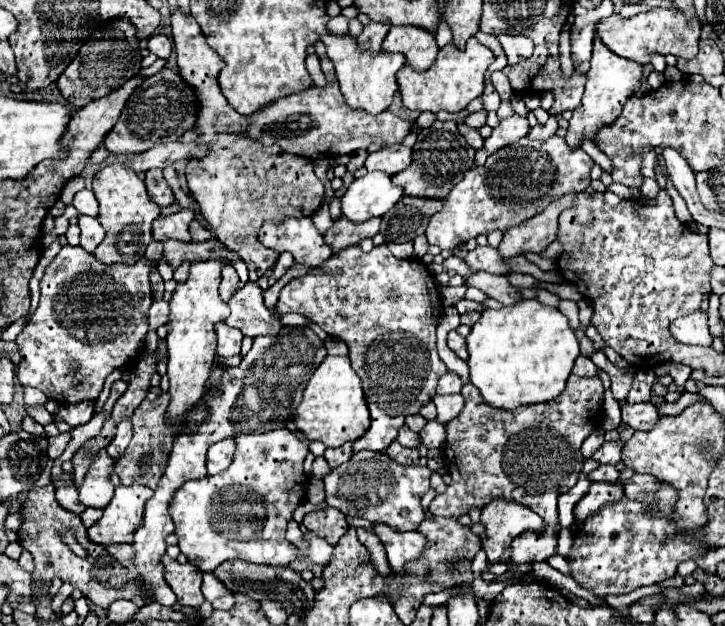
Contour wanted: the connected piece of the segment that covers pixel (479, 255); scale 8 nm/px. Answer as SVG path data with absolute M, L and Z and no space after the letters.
M477 246L465 256L465 262L471 270L485 270L491 274L509 274L509 272L523 272L531 274L537 280L543 282L563 282L563 276L559 272L543 272L535 264L531 264L525 256L515 256L515 258L503 258L497 248L493 246Z

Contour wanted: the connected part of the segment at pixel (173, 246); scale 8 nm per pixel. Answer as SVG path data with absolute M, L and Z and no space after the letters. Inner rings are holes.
M161 240L163 244L163 260L177 270L181 266L181 262L185 260L201 260L209 256L209 250L217 252L219 258L225 260L225 264L229 264L229 260L225 258L225 248L219 246L217 240L207 240L207 242L179 242L179 240Z

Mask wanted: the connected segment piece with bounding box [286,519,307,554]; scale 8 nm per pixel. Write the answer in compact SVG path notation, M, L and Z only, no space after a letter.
M293 519L289 521L286 529L286 539L291 542L294 546L298 547L303 554L307 552L307 542L303 538L299 525Z

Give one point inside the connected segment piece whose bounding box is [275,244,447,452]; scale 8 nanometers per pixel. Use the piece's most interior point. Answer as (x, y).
(385, 309)

